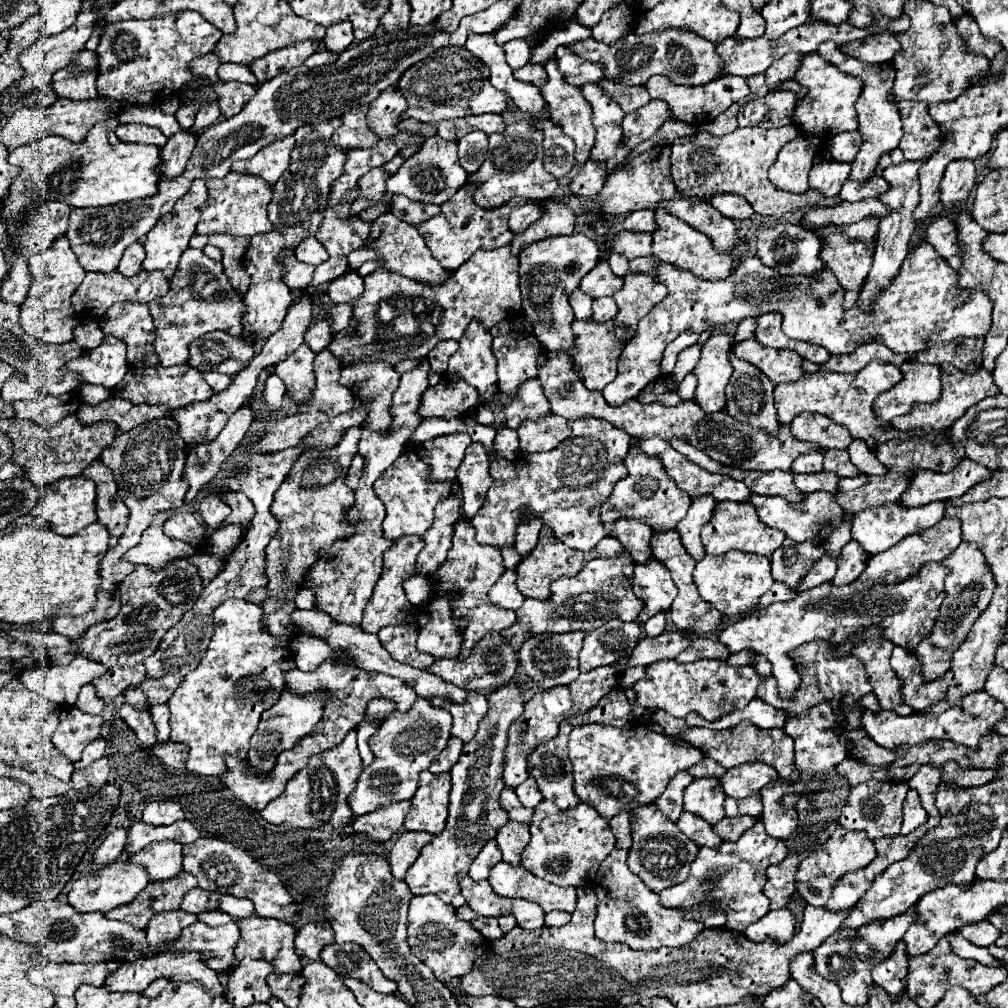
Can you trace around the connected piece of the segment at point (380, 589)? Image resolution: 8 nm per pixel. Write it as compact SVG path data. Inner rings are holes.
M404 536L392 542L392 546L384 552L384 566L382 566L382 576L374 586L374 594L364 610L362 618L362 630L370 634L378 634L380 628L384 626L398 626L400 622L410 622L416 620L418 610L408 602L404 594L404 580L408 580L412 574L416 574L416 556L424 548L424 540L420 536Z

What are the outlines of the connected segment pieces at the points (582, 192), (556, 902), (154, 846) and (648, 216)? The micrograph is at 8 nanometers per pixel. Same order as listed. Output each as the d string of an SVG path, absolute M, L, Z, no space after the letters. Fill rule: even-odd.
M588 160L588 162L574 174L574 178L568 182L568 188L570 188L570 192L572 192L574 196L578 196L578 198L596 196L596 194L602 190L604 176L606 176L604 166L596 166L596 162Z
M498 862L488 878L492 890L504 898L526 898L536 902L546 914L552 910L572 912L576 908L576 888L562 888L536 878L524 866Z
M172 840L152 842L128 860L146 866L150 880L168 880L182 870L182 844Z
M636 210L626 216L622 226L628 232L654 232L656 230L654 210Z

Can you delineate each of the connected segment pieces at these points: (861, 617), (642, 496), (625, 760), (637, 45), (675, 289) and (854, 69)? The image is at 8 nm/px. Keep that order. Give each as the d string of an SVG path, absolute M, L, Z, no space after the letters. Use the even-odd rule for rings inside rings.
M928 562L918 574L882 588L870 588L868 582L860 580L846 586L824 582L800 592L792 600L774 602L758 614L740 618L720 632L720 642L724 642L732 652L750 648L752 652L766 656L772 662L772 674L778 680L780 696L790 698L800 684L800 678L794 670L794 662L788 658L788 652L804 642L826 640L840 644L850 636L862 634L868 626L878 626L882 628L882 636L892 640L896 646L916 650L916 646L932 634L940 604L946 596L944 578L948 572L950 570L942 562Z
M630 448L626 466L630 472L628 478L620 480L614 486L614 492L608 496L608 502L604 502L600 508L600 518L606 528L606 534L614 536L612 524L620 518L630 518L630 520L648 524L654 532L674 530L676 524L684 518L684 514L690 508L692 500L688 498L688 494L684 494L682 490L676 490L676 484L672 484L672 480L666 478L664 470L660 470L660 462L656 462L656 458L644 458L644 454L636 454L636 450Z
M630 722L622 728L602 724L576 726L570 734L568 756L574 764L576 796L594 806L596 812L606 820L622 810L652 804L680 770L688 770L704 758L698 748L672 746L666 734L658 734L636 722Z
M664 30L664 34L642 34L642 36L632 32L628 34L628 38L624 38L624 42L618 42L616 46L604 46L600 42L592 42L592 38L572 42L566 46L584 60L600 64L608 80L630 86L642 86L654 74L668 76L674 84L684 86L704 86L724 76L724 62L716 54L716 44L704 38L696 38L696 34L688 34L688 30Z
M920 242L908 252L898 278L876 298L876 310L872 310L872 314L860 314L858 306L852 306L848 312L842 308L844 290L840 290L830 270L824 270L824 274L816 278L780 278L776 270L764 266L758 258L746 258L732 276L720 282L700 282L700 278L692 278L692 274L676 270L674 266L664 266L664 262L656 258L636 258L630 262L630 270L660 276L662 284L670 290L658 306L640 319L634 346L632 342L624 346L618 362L618 376L602 390L610 406L622 406L660 376L660 360L666 344L686 330L704 332L708 324L724 326L746 316L780 312L784 316L784 334L822 346L830 354L850 354L856 346L868 342L880 342L896 354L914 354L944 340L984 338L992 324L990 296L980 290L962 290L958 286L958 272L952 270L928 242Z
M822 42L816 48L816 52L822 58L826 58L828 62L832 62L838 70L864 80L864 90L856 102L856 112L858 112L858 120L860 120L858 132L862 134L864 144L852 162L852 178L850 180L868 180L870 176L874 176L880 156L884 152L892 152L902 138L902 120L900 120L898 106L896 106L896 102L888 100L888 94L894 86L894 66L890 62L888 64L864 64L864 62L844 54L836 42Z

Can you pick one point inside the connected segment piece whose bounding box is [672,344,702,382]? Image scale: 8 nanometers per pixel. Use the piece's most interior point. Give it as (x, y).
(687, 360)

